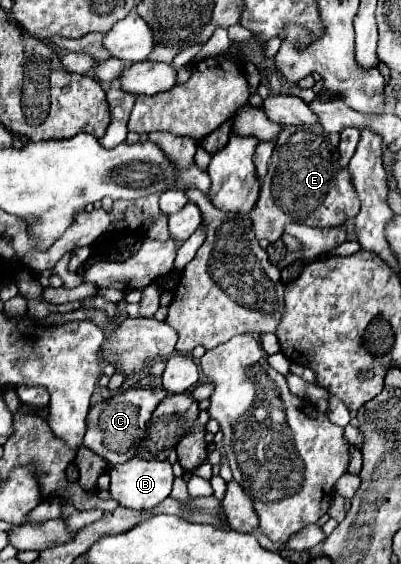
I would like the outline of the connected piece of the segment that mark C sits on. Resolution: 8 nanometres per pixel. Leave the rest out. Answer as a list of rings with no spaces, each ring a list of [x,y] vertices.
[[[129,388],[127,392],[121,392],[109,400],[91,404],[87,414],[87,432],[83,438],[83,446],[105,458],[111,466],[131,460],[135,456],[131,448],[143,438],[147,420],[151,418],[157,404],[167,396],[169,392],[165,388]]]

